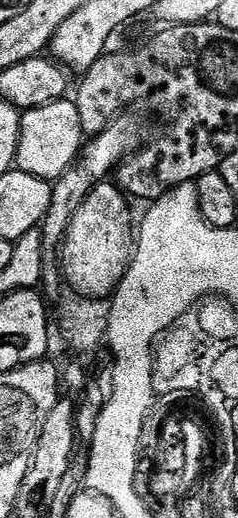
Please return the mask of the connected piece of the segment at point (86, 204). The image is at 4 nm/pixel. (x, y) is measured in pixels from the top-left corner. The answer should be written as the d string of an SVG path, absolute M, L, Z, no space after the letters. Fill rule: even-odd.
M104 181L91 190L89 197L85 197L85 201L77 209L77 213L73 213L73 221L69 225L66 240L61 248L61 254L63 254L61 275L66 286L68 283L72 287L70 290L80 295L82 299L110 300L115 290L119 288L119 282L125 277L133 254L133 223L131 227L130 205L132 206L128 196L114 182Z

